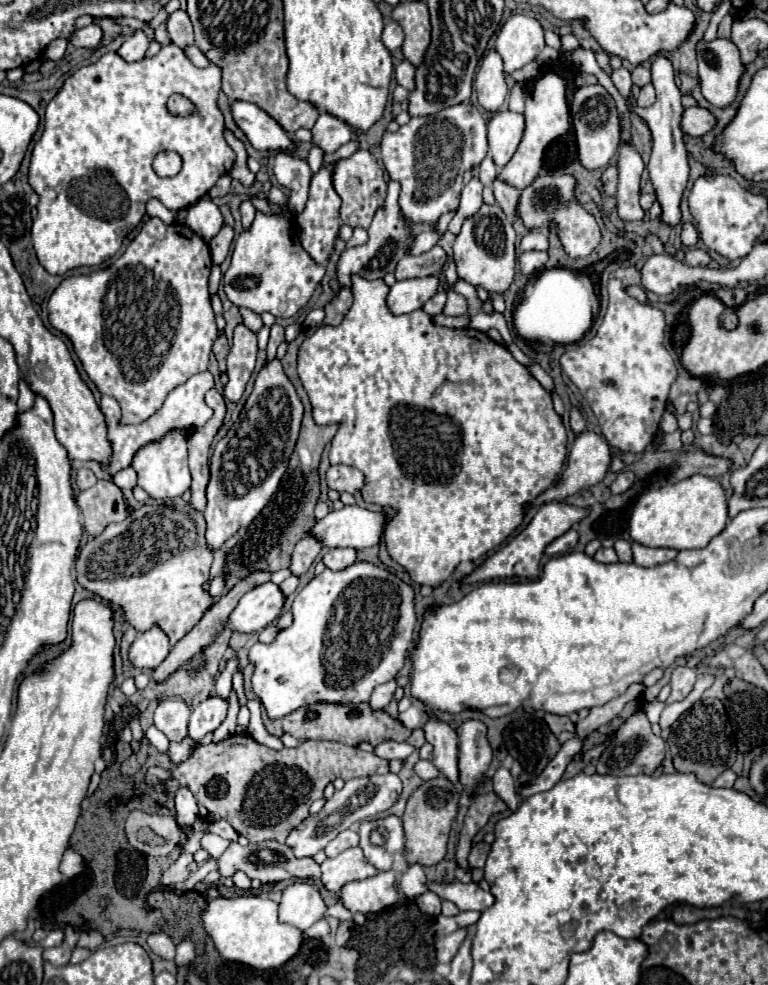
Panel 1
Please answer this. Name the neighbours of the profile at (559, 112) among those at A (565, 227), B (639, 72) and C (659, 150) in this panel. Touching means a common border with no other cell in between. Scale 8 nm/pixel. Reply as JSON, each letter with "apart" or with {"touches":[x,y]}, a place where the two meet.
{"A":{"touches":[530,183]},"B":"apart","C":"apart"}

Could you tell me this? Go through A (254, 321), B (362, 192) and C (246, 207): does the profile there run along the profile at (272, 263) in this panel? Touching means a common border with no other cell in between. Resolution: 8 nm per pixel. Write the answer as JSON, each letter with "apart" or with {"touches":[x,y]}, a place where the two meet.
{"A":{"touches":[250,309]},"B":"apart","C":{"touches":[251,222]}}

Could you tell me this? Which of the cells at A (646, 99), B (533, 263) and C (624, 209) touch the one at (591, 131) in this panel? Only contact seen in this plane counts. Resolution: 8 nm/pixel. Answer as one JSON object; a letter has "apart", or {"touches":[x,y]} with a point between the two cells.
{"A":"apart","B":"apart","C":{"touches":[617,150]}}

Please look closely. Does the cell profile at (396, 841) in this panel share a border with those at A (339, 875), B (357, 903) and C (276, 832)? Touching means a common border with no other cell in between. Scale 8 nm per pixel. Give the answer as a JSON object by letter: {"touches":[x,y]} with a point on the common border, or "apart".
{"A":{"touches":[367,859]},"B":{"touches":[386,870]},"C":"apart"}

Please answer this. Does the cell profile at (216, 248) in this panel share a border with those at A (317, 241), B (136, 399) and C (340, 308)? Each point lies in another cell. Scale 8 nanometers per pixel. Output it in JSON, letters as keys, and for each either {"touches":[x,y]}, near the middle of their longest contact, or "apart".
{"A":"apart","B":{"touches":[210,253]},"C":"apart"}

